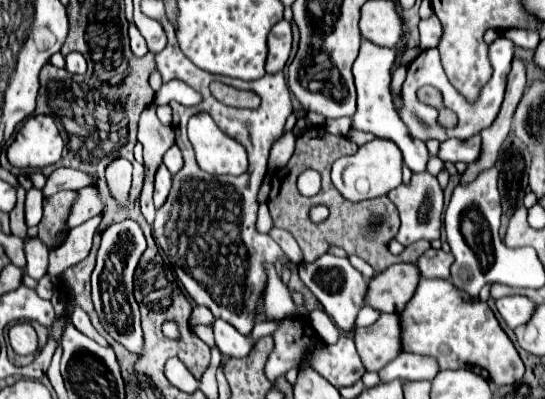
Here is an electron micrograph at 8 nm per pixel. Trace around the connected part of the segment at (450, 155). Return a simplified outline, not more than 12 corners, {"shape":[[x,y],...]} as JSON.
{"shape":[[482,137],[440,143],[444,163],[474,163],[482,153]]}

